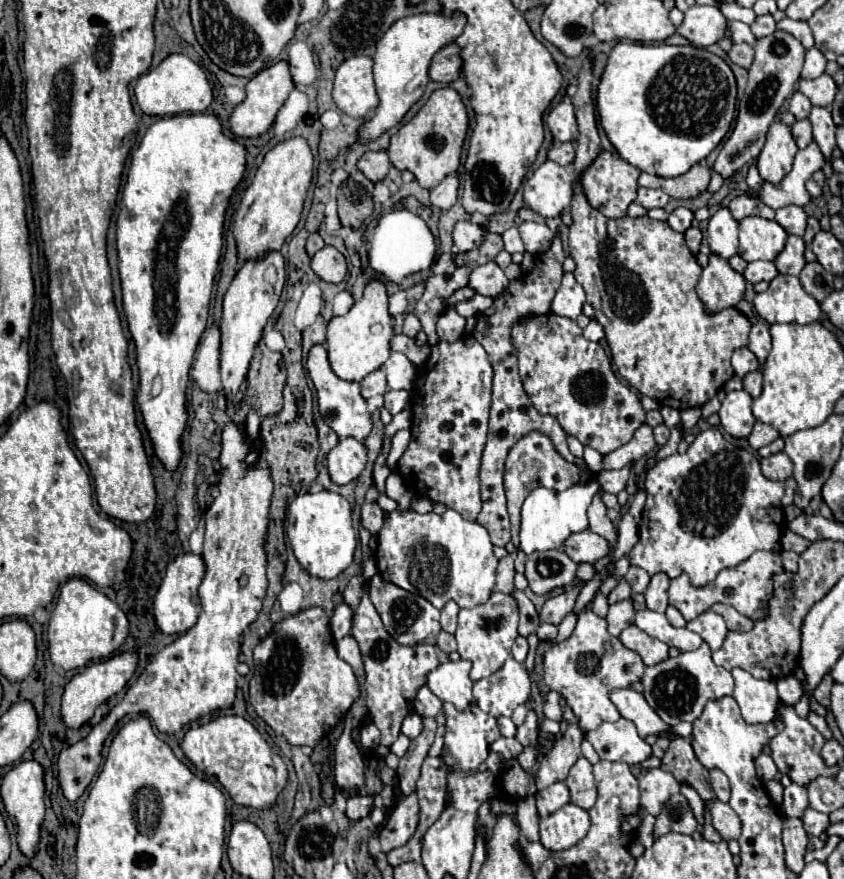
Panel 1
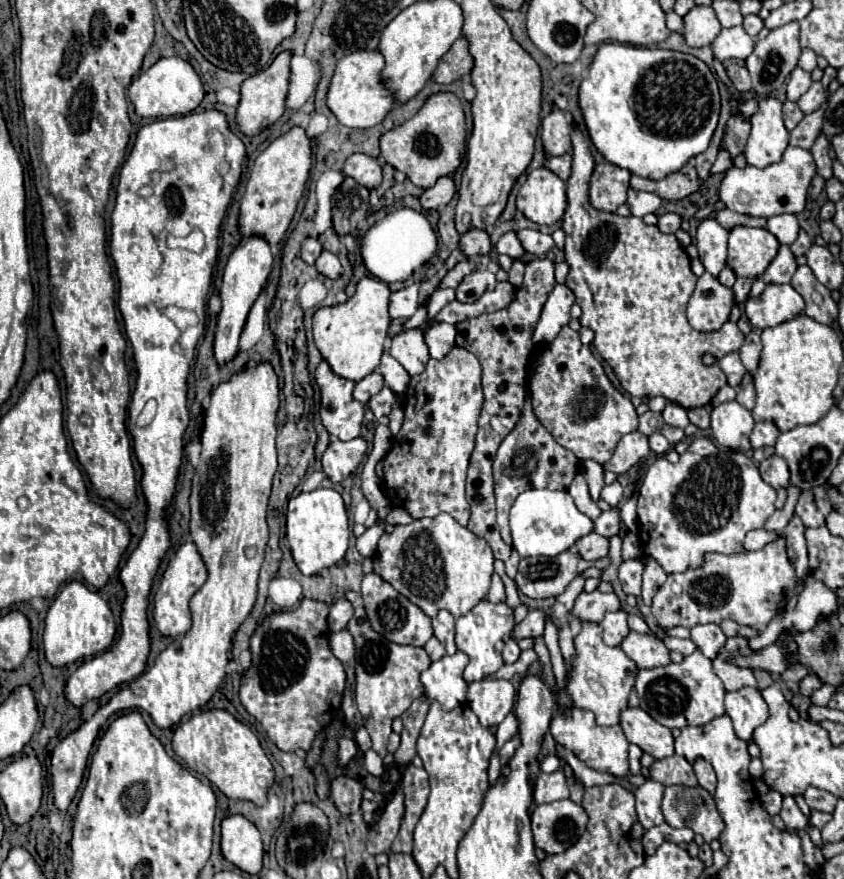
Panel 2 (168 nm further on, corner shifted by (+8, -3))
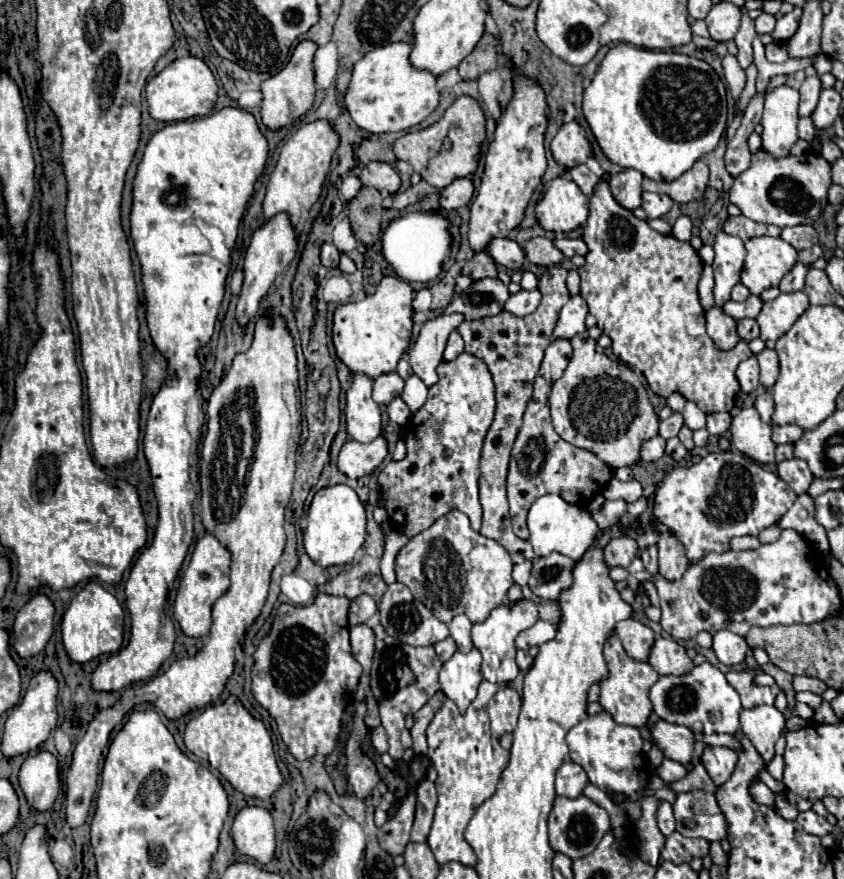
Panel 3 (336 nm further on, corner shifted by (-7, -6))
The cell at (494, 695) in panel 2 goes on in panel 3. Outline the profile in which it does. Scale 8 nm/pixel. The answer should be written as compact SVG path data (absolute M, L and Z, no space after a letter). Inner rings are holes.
M508 686L504 690L498 690L490 704L488 704L488 716L492 722L492 736L500 738L506 732L514 732L518 724L518 714L520 714L520 694Z

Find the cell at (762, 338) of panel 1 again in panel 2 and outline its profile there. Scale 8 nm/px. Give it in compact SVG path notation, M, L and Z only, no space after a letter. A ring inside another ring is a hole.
M753 329L745 337L743 347L739 349L741 361L743 361L743 365L747 367L749 373L753 373L757 369L757 365L759 365L759 355L761 355L761 337L759 335L761 335L761 331L759 329Z

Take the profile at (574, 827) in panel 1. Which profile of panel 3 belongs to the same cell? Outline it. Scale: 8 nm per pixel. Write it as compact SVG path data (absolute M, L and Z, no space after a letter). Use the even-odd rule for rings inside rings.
M558 796L554 802L554 808L550 812L548 820L548 834L550 834L550 846L554 852L566 854L568 858L576 860L582 856L588 856L594 852L594 848L600 844L602 836L610 830L610 816L604 808L594 804L590 798L580 796L580 798L562 798Z

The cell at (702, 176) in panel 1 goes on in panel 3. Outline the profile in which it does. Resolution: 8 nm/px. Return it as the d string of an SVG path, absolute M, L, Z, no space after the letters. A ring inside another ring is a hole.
M698 160L688 172L684 172L680 178L672 182L656 182L650 178L644 178L642 182L644 190L666 194L674 202L692 202L696 198L702 198L706 186L708 186L708 166L702 160Z

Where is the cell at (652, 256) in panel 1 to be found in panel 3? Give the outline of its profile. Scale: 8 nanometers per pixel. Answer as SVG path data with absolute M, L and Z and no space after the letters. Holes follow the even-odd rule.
M606 180L596 184L596 192L590 198L590 214L584 224L582 240L588 246L588 254L586 264L578 270L582 278L580 294L588 302L590 314L596 316L596 326L612 338L612 352L616 358L626 362L632 370L642 372L650 390L662 398L680 392L686 400L696 402L696 406L706 414L730 412L734 408L736 394L740 392L736 368L742 360L752 356L752 350L746 340L738 340L738 344L730 350L720 350L706 334L704 306L698 296L698 280L702 276L704 262L690 242L682 242L672 234L664 236L652 230L646 220L638 220L630 210L622 208L614 200Z

